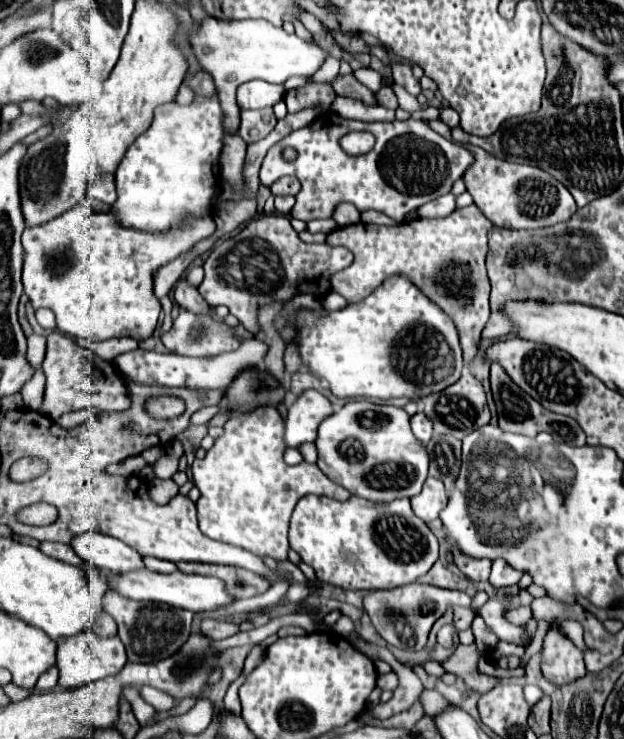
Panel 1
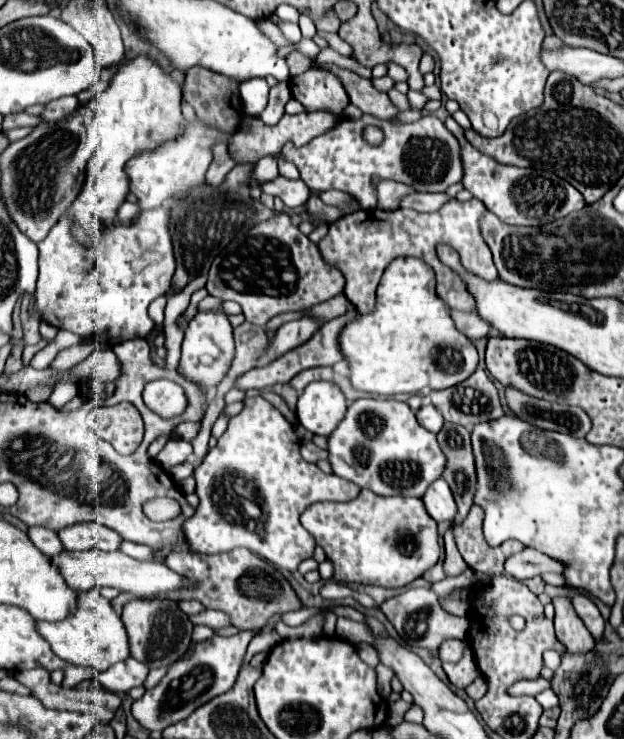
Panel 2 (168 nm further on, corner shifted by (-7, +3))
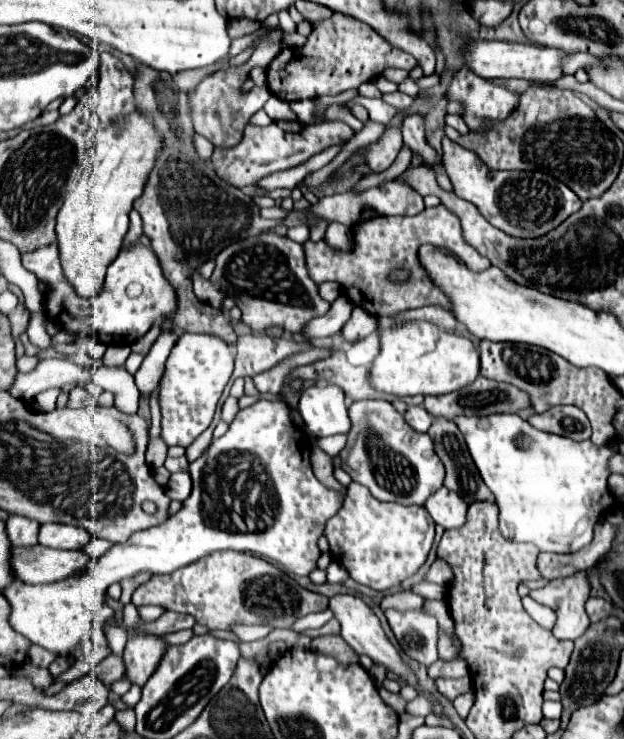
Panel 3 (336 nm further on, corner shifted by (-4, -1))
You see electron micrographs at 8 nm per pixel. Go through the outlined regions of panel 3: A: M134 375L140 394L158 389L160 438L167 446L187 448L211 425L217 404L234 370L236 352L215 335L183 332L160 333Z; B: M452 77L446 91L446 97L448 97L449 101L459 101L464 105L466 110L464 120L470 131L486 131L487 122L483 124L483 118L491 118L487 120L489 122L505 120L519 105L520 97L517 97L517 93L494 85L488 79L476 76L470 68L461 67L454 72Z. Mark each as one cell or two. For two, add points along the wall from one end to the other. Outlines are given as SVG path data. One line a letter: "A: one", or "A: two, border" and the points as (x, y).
A: two, border (183, 332), (177, 337), (164, 362), (163, 372), (157, 385), (158, 388)
B: one

